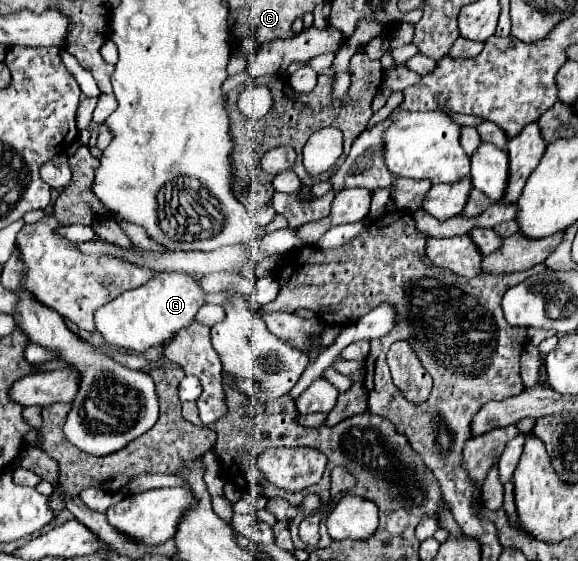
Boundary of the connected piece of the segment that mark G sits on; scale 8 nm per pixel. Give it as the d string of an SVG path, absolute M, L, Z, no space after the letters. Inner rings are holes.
M162 271L156 273L142 287L130 289L118 295L108 305L102 305L102 309L98 309L98 313L94 315L96 329L108 345L142 353L152 345L162 345L180 329L190 325L202 305L204 305L204 289L198 279L194 279L188 273Z

